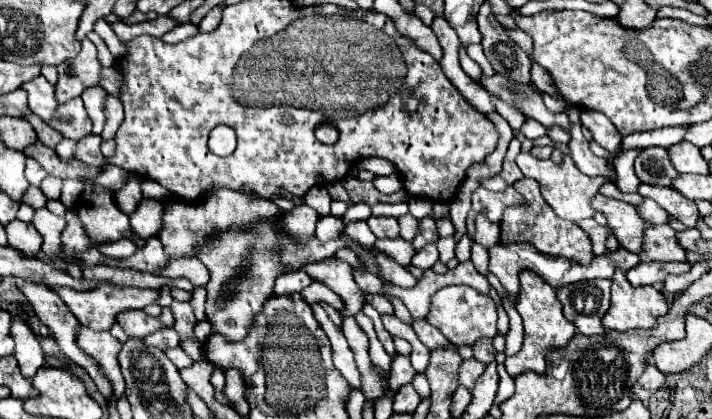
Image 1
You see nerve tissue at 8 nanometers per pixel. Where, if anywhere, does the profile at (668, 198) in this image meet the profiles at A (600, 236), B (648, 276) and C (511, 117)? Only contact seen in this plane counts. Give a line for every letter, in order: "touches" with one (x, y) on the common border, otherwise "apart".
A: apart
B: apart
C: apart

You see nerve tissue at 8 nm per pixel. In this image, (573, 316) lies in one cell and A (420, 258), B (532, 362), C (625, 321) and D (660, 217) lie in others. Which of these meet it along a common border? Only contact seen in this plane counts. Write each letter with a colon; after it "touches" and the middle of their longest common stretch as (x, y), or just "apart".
A: apart
B: touches (563, 313)
C: touches (609, 305)
D: apart

